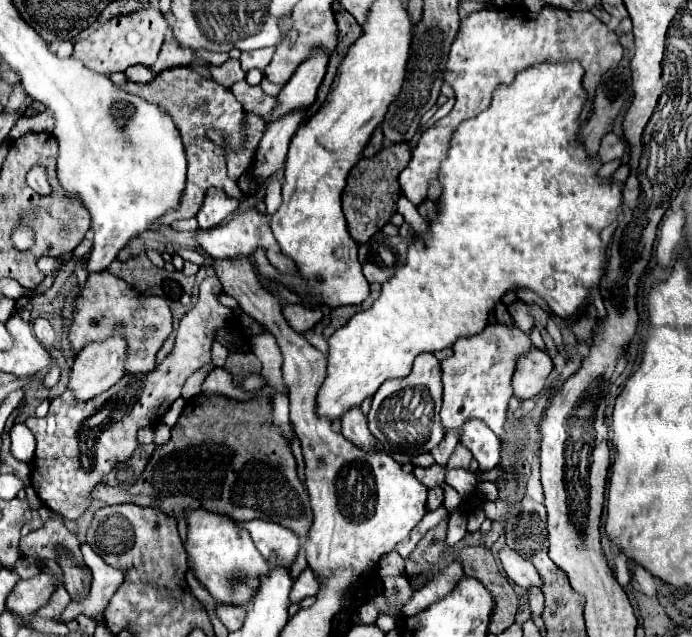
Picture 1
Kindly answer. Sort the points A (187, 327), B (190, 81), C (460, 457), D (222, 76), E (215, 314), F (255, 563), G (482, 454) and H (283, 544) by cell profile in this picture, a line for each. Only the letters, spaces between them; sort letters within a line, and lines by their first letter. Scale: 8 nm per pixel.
A E
B
C
D
F
G
H

